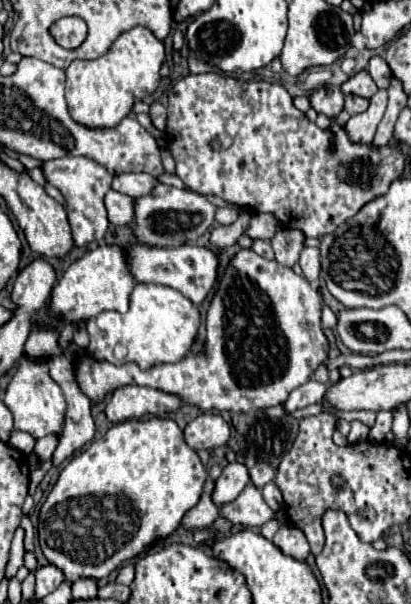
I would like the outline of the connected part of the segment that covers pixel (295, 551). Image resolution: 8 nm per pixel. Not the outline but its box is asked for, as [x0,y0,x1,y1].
[273,523,309,561]

